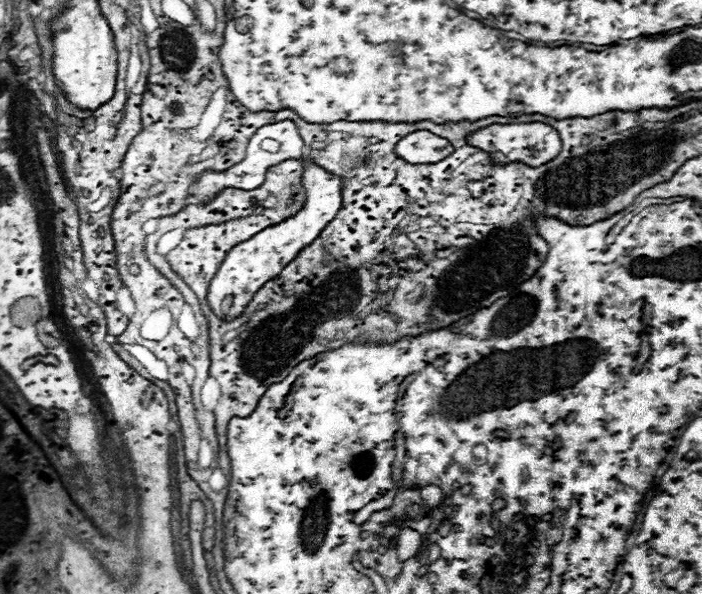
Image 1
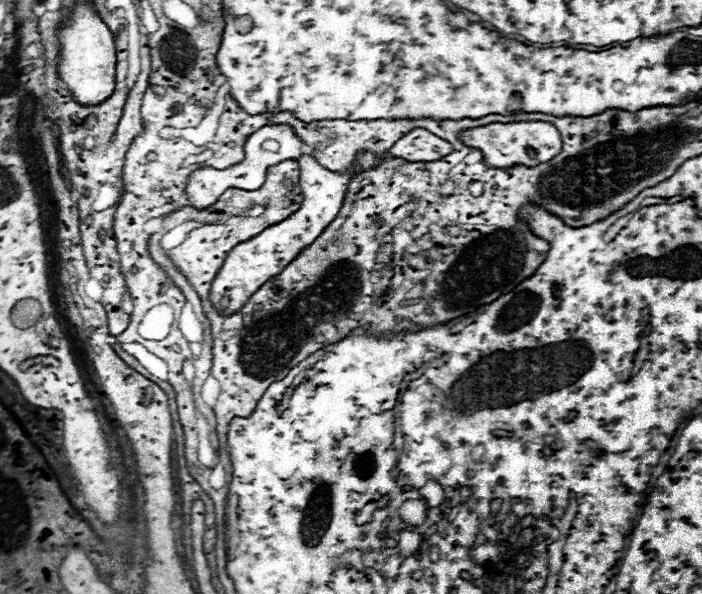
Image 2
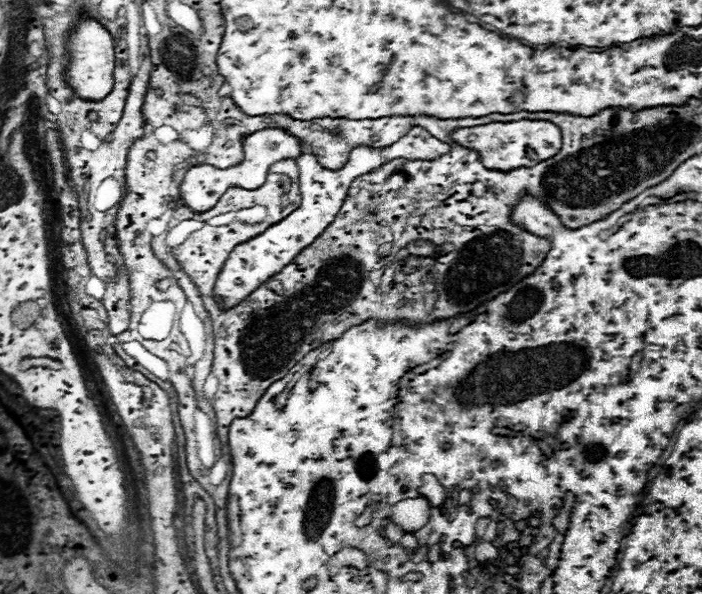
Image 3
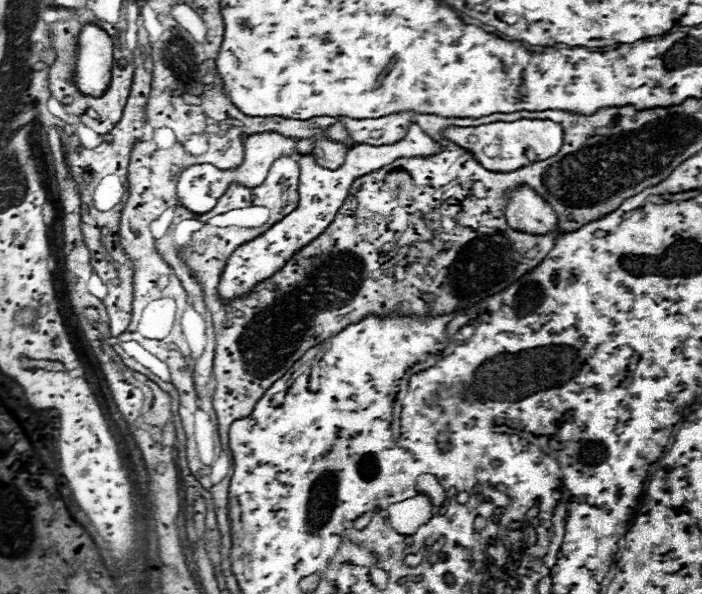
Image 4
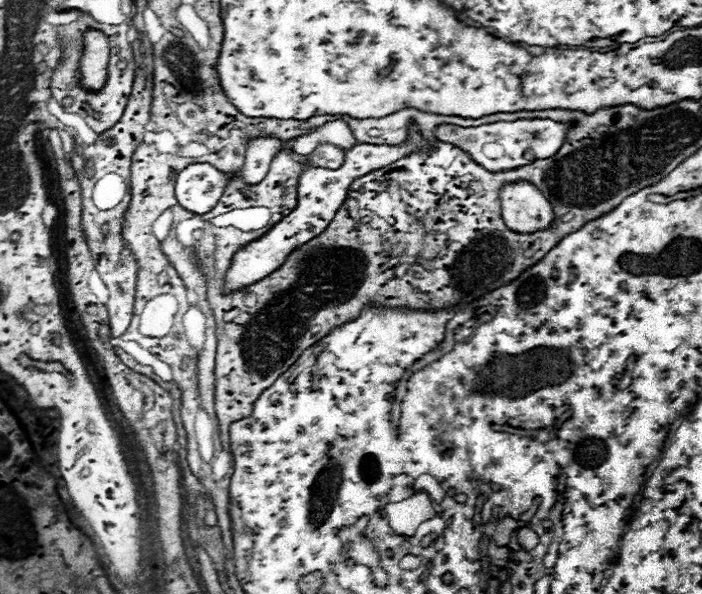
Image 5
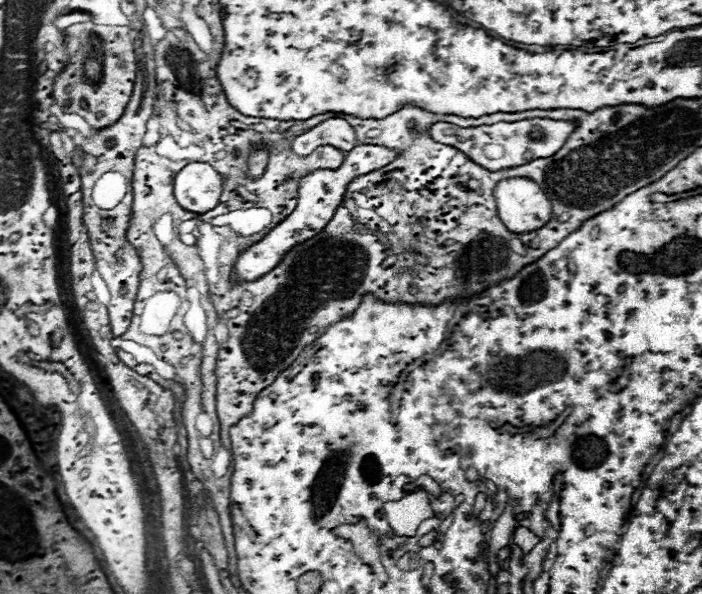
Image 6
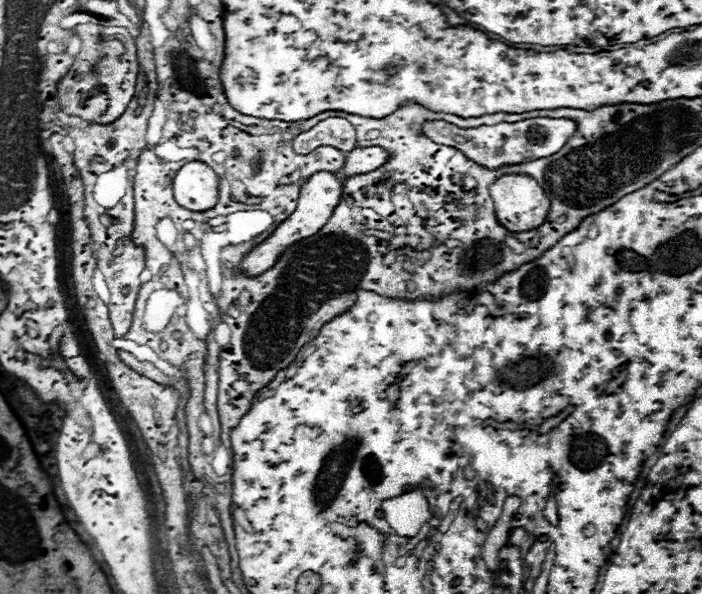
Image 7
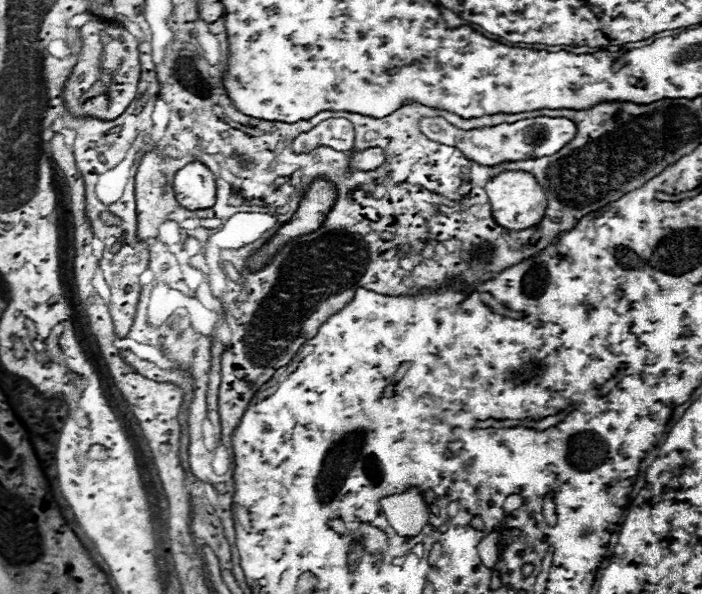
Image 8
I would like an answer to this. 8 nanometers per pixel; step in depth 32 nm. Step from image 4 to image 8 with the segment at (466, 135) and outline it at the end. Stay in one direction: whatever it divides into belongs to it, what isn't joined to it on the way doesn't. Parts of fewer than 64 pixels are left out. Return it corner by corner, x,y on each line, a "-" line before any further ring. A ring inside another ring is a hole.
538,116
538,118
524,118
514,124
500,124
492,128
480,128
480,130
458,130
452,124
448,124
444,118
420,118
418,122
420,130
442,144
454,146
464,152
466,158
484,164
494,166
504,160
526,160
526,158
542,158
552,156
558,150
562,150
570,140
576,136
576,124
566,118
550,118
550,116

